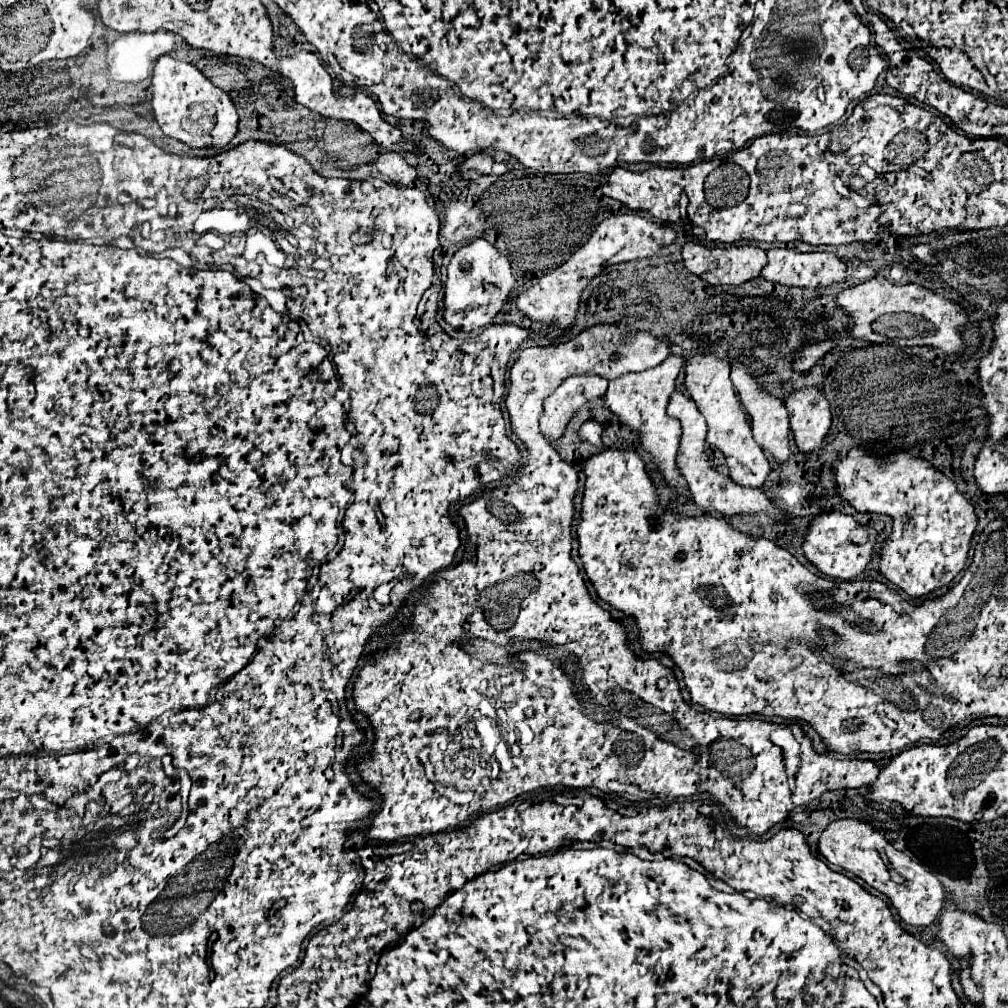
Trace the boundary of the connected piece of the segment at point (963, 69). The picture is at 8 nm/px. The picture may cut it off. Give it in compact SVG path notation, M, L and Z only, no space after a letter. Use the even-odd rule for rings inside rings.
M930 46L926 52L940 66L940 72L946 76L948 82L990 96L990 88L986 86L984 76L972 66L970 58L964 52L960 52L958 48L934 48L934 46Z

